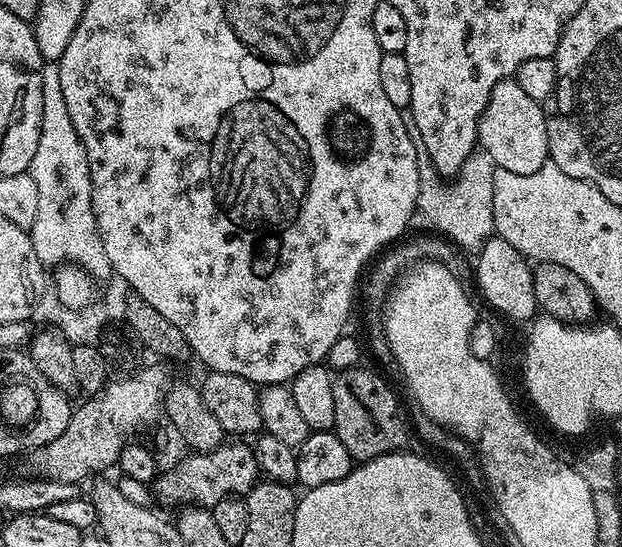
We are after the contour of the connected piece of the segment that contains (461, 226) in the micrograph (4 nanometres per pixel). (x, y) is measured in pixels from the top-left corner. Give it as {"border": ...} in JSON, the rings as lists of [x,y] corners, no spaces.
{"border":[[[408,108],[402,110],[404,128],[416,148],[417,170],[420,172],[420,188],[417,192],[417,206],[421,214],[432,224],[431,229],[450,239],[457,249],[467,252],[481,250],[494,231],[493,207],[493,177],[496,167],[494,161],[487,154],[475,152],[464,162],[455,177],[456,188],[449,188],[443,175],[431,162],[427,149],[420,137],[420,130],[416,127],[415,117]]]}

